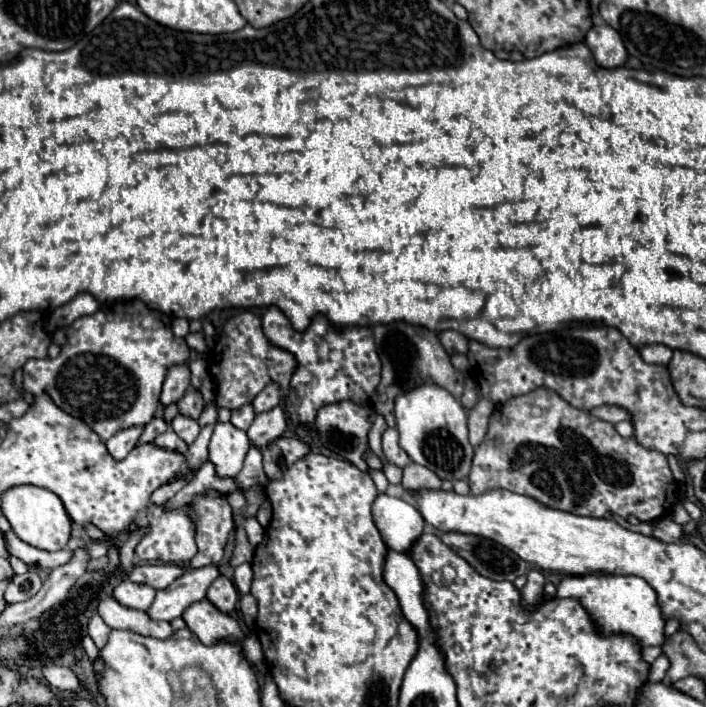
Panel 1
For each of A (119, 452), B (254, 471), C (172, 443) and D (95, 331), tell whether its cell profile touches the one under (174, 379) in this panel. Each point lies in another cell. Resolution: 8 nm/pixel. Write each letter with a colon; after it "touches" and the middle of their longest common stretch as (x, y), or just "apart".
A: apart
B: apart
C: apart
D: touches (165, 377)

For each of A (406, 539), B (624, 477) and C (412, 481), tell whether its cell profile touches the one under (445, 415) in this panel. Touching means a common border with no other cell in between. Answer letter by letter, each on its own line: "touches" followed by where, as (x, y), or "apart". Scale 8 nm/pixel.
A: apart
B: touches (471, 464)
C: touches (427, 468)

